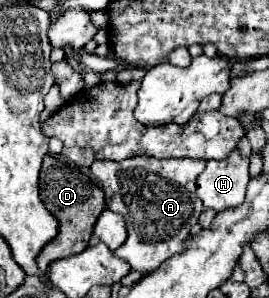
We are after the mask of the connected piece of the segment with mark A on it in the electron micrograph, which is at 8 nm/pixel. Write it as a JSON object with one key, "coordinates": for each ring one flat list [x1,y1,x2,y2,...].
{"coordinates":[[135,156,121,162,95,160,91,170,101,182,107,208,121,214,127,224,129,238,115,252,127,260,133,270,149,274,167,258,183,250,183,242,191,232,193,220,199,220,203,202,195,192,195,180,203,172,205,162,193,158,149,158]]}

